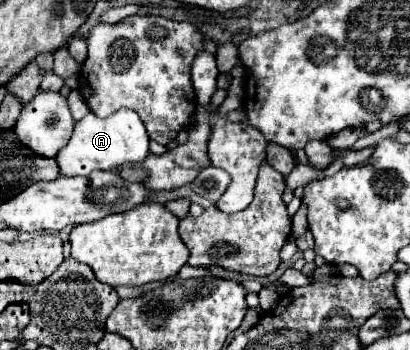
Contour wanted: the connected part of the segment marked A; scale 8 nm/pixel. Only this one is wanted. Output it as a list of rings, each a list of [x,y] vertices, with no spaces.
[[[122,109],[106,119],[88,113],[74,125],[74,133],[66,147],[62,147],[56,155],[56,163],[60,167],[60,175],[88,175],[94,169],[114,169],[124,163],[142,163],[148,155],[148,133],[142,125],[142,119],[130,111]]]

